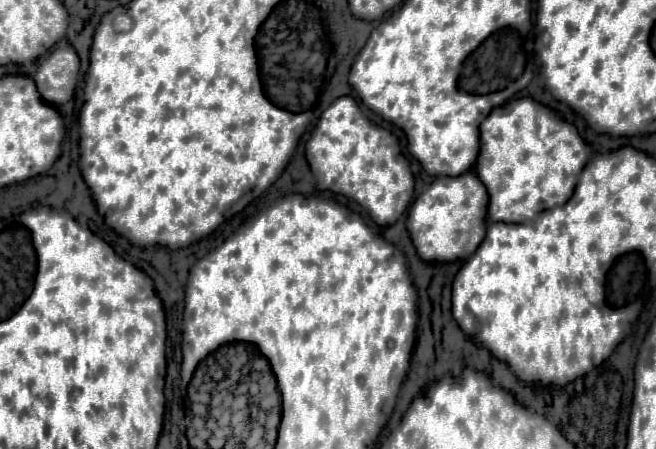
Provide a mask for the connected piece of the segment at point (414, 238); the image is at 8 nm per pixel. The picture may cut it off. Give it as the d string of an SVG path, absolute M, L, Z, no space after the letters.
M473 171L459 177L435 179L433 185L415 199L407 217L407 231L419 259L431 265L469 259L485 235L487 201L485 185Z

